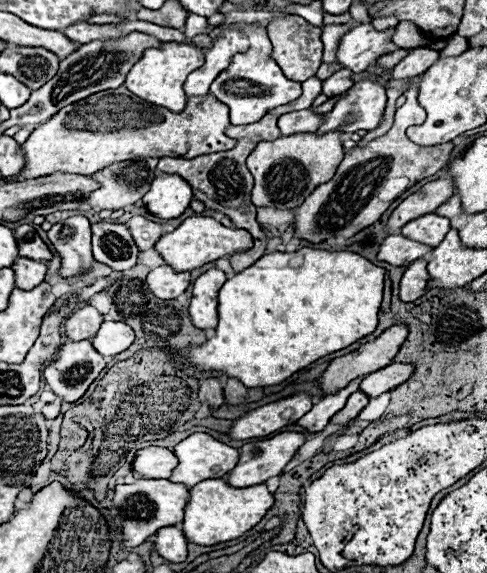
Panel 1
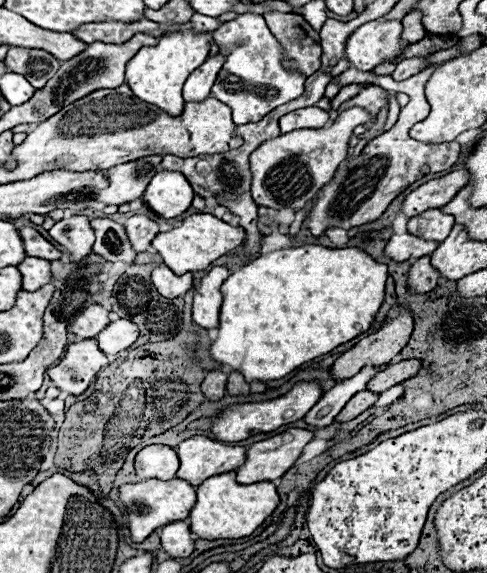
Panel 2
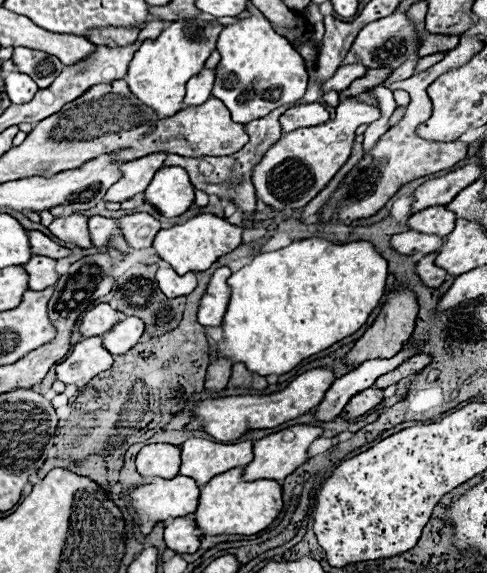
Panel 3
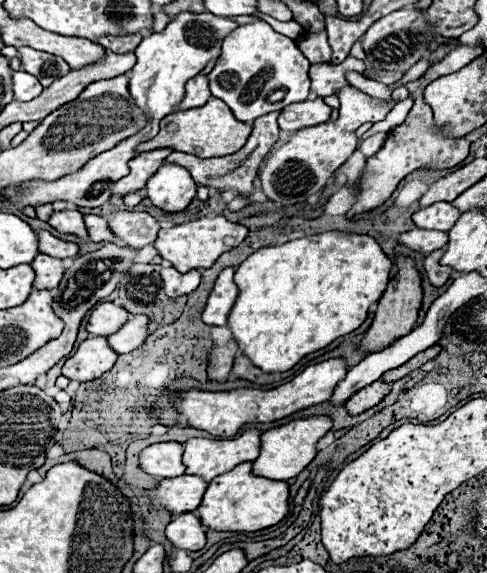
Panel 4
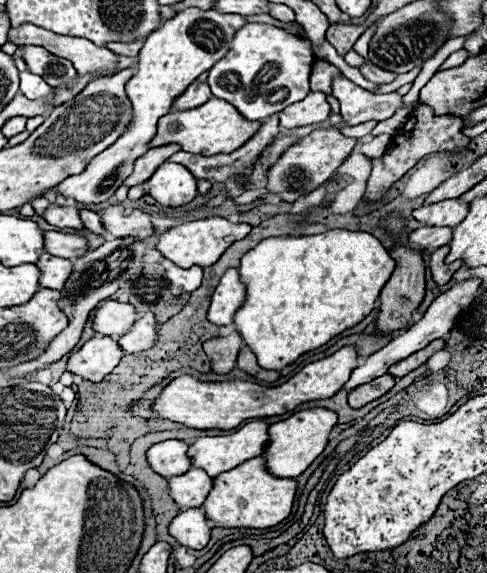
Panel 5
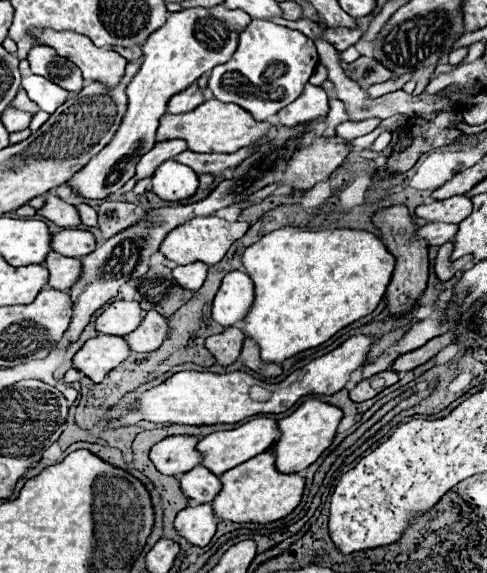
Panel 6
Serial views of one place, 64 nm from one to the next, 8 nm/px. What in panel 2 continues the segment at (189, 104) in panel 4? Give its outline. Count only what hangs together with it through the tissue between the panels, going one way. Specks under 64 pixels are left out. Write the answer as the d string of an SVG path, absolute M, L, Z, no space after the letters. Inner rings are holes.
M220 48L220 54L216 58L208 58L208 62L204 62L196 72L192 72L192 76L188 76L184 84L186 102L202 102L210 96L210 88L224 64L224 56L226 56L226 50Z

